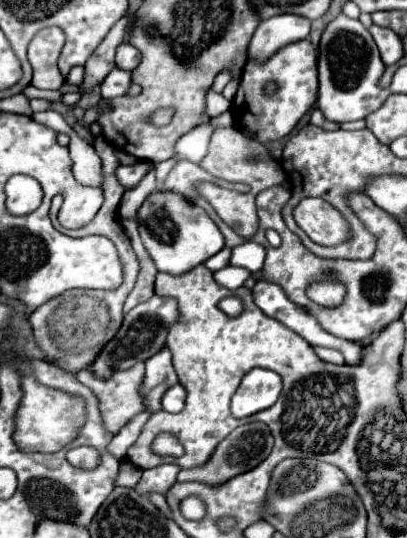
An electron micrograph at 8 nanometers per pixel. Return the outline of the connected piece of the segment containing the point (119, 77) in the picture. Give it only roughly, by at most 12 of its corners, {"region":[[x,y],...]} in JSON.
{"region":[[113,68],[101,84],[105,100],[119,98],[131,84],[131,72]]}

